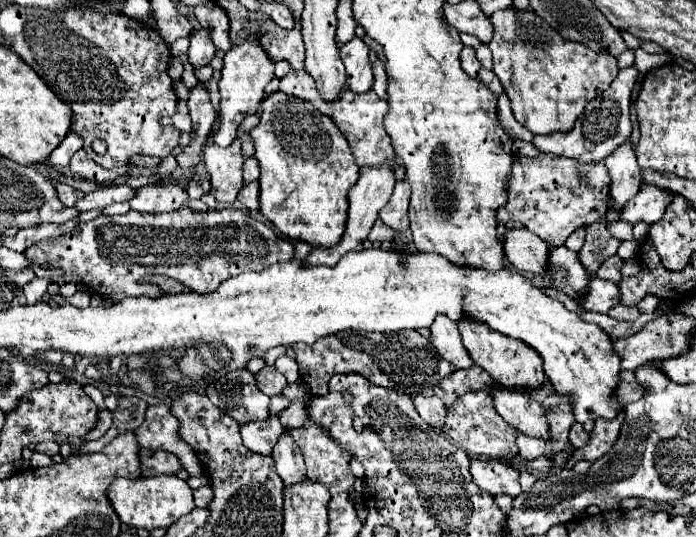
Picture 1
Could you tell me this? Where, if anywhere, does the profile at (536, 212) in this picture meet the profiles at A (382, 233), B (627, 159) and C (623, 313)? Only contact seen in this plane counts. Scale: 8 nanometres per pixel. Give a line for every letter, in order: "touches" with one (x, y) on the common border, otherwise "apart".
A: apart
B: touches (608, 187)
C: apart

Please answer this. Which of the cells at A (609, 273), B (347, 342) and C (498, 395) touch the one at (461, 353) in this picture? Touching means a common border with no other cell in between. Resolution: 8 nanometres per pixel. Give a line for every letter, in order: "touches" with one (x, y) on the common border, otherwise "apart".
A: apart
B: touches (438, 354)
C: apart

